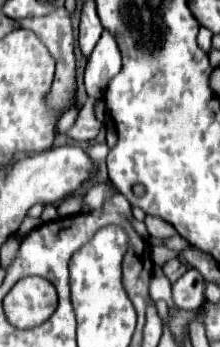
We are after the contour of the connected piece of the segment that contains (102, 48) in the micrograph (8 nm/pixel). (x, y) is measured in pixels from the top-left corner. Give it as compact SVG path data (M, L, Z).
M105 30L93 48L85 68L85 90L89 98L103 98L107 84L121 70L121 54L115 38Z

